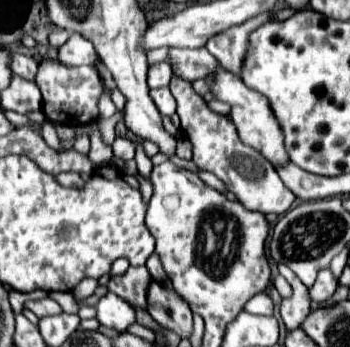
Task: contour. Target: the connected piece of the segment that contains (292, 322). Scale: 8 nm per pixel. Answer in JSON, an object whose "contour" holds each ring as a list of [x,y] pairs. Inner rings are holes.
{"contour":[[[280,263],[278,271],[292,287],[292,297],[282,299],[282,305],[280,305],[282,321],[284,321],[286,329],[298,329],[300,323],[306,319],[306,313],[310,313],[310,305],[312,305],[308,287],[286,265]]]}

